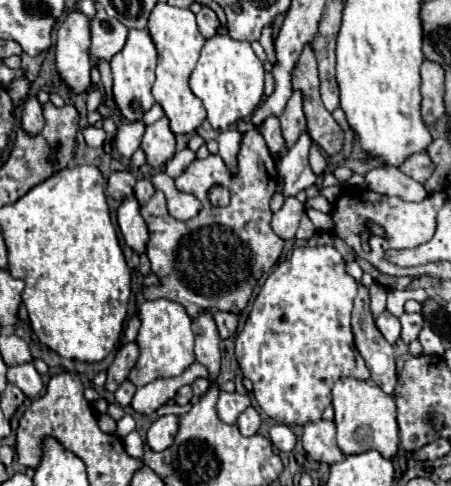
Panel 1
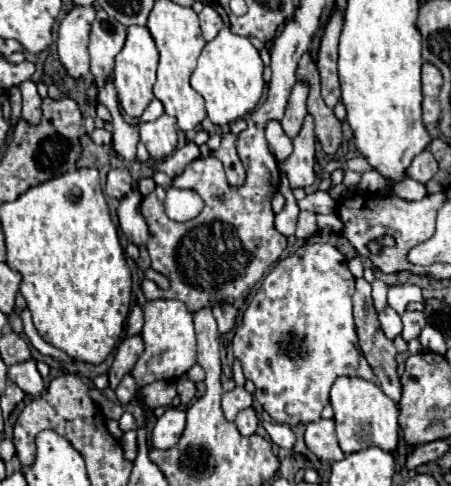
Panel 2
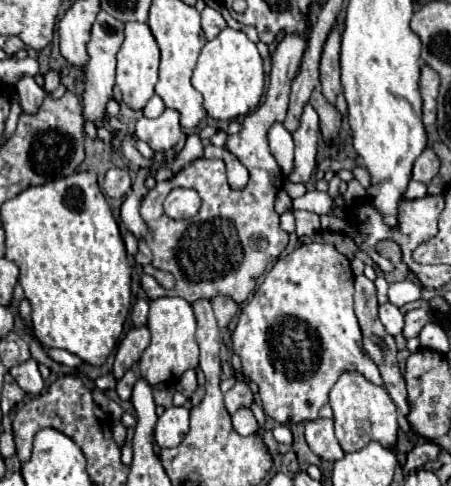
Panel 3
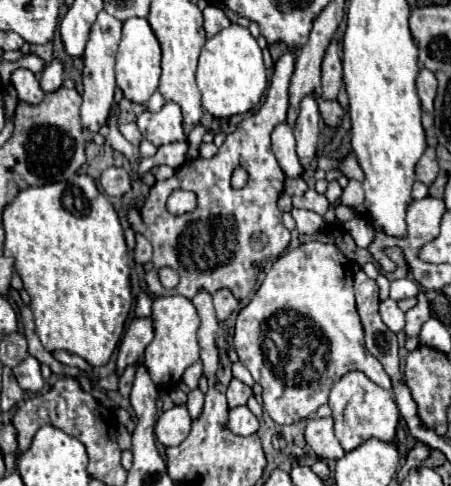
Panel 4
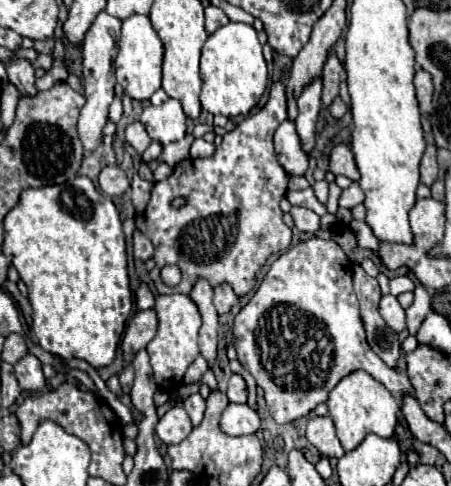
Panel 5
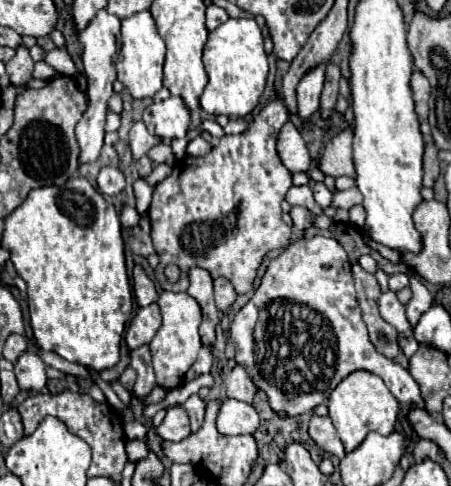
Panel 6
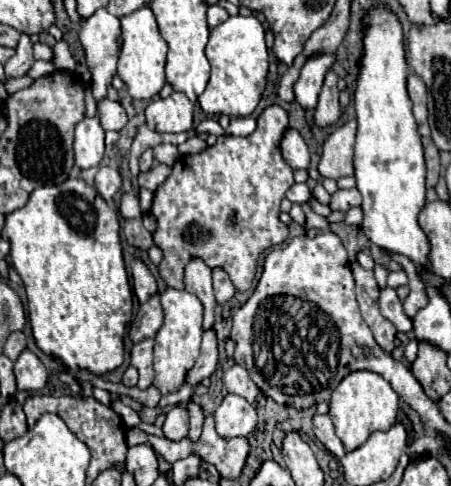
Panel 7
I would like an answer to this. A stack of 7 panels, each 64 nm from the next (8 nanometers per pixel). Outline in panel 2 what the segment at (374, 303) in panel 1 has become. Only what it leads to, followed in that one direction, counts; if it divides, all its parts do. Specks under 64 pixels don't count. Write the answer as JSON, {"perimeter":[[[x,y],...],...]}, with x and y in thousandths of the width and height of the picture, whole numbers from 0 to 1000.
{"perimeter":[[[843,576],[825,580],[825,617],[829,617],[834,642],[843,642],[856,630],[856,601],[860,601],[860,588],[851,580]]]}

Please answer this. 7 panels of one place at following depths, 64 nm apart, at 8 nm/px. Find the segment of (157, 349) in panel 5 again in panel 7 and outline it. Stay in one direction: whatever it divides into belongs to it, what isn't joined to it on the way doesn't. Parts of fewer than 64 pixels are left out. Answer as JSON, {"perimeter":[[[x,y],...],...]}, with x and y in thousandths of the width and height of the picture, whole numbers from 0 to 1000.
{"perimeter":[[[368,593],[355,605],[355,621],[364,638],[364,667],[341,695],[341,765],[346,765],[341,794],[359,811],[373,811],[373,807],[395,802],[408,790],[417,761],[426,757],[426,749],[435,745],[435,733],[443,728],[443,700],[452,683],[448,679],[448,626],[421,601],[386,597],[386,593]]]}

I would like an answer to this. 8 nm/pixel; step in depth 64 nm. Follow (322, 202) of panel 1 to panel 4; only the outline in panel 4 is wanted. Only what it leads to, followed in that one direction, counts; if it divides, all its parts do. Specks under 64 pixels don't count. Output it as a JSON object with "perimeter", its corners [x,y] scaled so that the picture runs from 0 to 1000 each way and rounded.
{"perimeter":[[[683,391],[674,403],[652,403],[647,416],[652,416],[656,428],[678,428],[678,432],[692,432],[692,436],[701,436],[710,444],[718,444],[727,424],[732,424],[723,403],[705,399],[701,391]]]}

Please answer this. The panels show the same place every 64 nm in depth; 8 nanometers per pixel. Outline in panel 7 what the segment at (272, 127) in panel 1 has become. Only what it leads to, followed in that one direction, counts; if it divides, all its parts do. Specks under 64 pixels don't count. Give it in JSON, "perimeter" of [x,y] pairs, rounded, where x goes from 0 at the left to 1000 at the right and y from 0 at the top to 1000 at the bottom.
{"perimeter":[[[634,263],[630,280],[621,288],[621,313],[647,350],[665,350],[665,346],[678,350],[687,337],[683,300],[678,300],[674,284],[661,276],[661,267],[652,267],[652,263]]]}

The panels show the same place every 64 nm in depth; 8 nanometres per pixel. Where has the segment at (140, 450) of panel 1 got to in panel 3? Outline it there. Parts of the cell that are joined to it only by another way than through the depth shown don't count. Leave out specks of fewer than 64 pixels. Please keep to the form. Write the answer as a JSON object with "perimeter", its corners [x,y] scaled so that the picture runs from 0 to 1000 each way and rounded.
{"perimeter":[[[284,881],[279,909],[271,918],[271,951],[279,959],[288,959],[288,951],[293,951],[293,897],[297,897],[297,881]]]}

